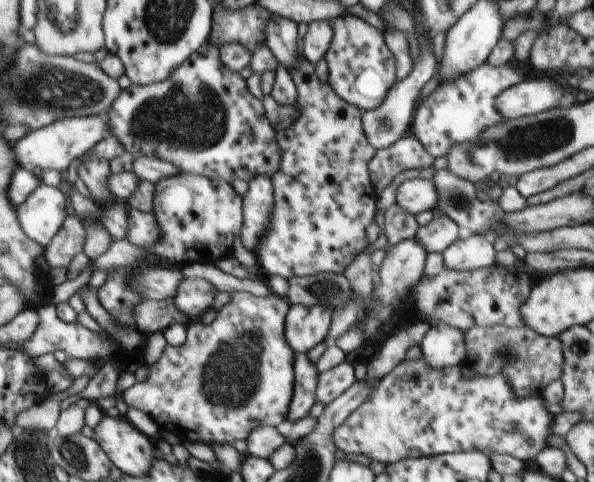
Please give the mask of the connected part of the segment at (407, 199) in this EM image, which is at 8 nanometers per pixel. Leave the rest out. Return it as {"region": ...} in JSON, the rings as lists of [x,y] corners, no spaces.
{"region":[[[415,178],[401,182],[396,190],[396,202],[403,210],[413,215],[426,210],[433,211],[433,206],[437,204],[437,192],[433,180]]]}

